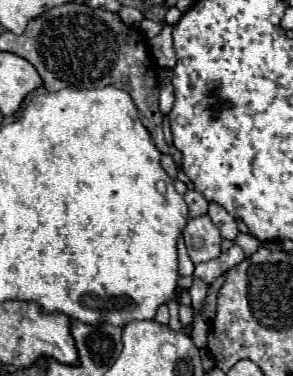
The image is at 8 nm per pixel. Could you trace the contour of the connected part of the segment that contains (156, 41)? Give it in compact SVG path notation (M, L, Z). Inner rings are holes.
M169 24L163 26L159 36L149 40L149 48L151 48L151 54L153 54L153 58L159 66L175 67L177 58L175 50L173 50L173 36L171 36L171 26Z

